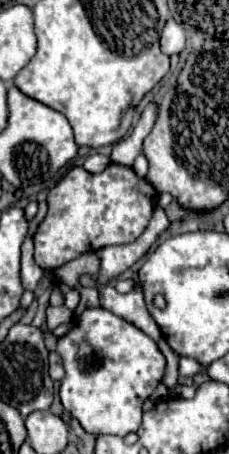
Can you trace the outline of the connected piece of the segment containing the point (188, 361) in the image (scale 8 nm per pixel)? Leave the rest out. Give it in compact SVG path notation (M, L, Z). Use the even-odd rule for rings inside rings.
M182 358L180 360L180 374L182 376L194 376L194 374L198 374L202 368L200 368L200 364L196 362L196 360L192 360L192 358Z

